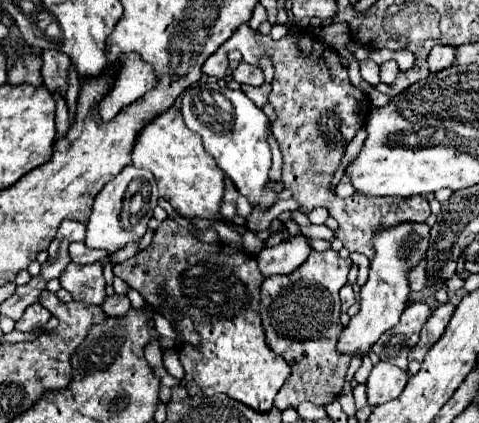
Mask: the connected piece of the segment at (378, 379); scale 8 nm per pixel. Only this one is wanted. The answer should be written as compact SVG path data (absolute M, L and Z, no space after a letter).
M388 362L374 364L366 388L368 388L368 404L378 406L394 400L400 390L404 390L404 382L408 382L408 374L404 374L398 366Z

